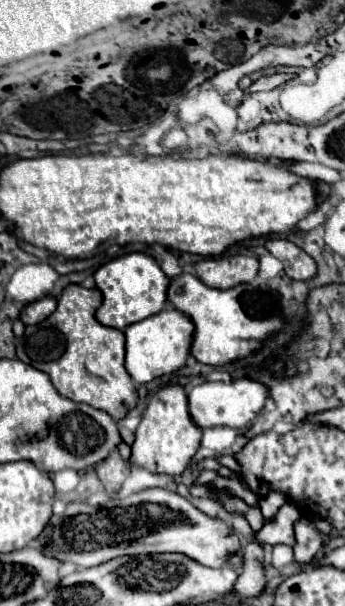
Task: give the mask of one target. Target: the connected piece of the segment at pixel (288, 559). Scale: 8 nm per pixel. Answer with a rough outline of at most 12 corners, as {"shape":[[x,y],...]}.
{"shape":[[276,545],[272,559],[278,571],[292,563],[292,547]]}

